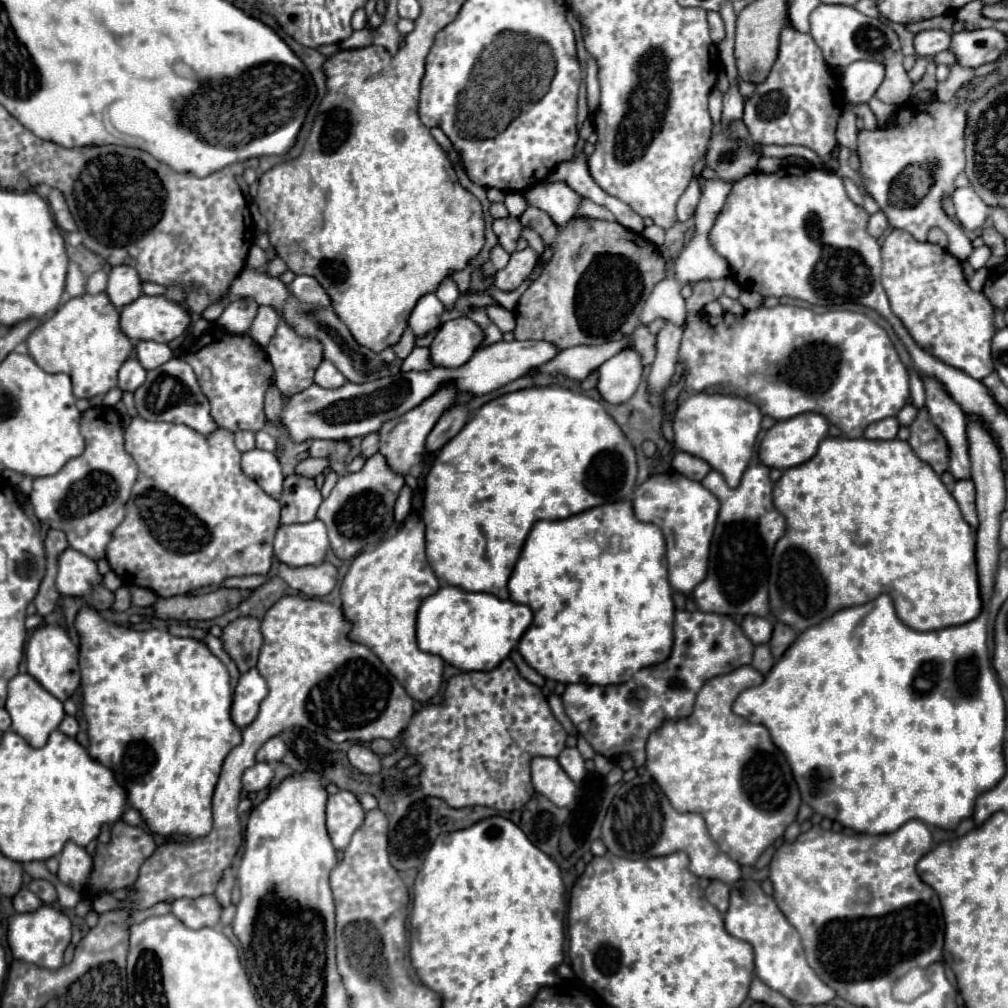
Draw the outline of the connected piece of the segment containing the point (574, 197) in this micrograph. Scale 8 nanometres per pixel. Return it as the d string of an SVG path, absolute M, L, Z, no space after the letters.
M540 182L538 186L524 192L526 204L536 206L552 216L558 226L564 226L572 216L576 216L580 194L576 194L566 182Z

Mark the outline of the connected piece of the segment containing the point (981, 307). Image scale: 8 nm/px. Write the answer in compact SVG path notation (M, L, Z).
M892 230L882 244L882 286L892 312L902 320L918 346L977 380L994 371L991 342L994 308L982 292L974 292L962 272L962 264L944 248L918 242L904 230Z

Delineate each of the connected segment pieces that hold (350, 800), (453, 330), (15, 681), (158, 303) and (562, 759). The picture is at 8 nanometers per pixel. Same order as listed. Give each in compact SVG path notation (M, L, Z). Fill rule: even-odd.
M340 790L328 798L326 804L326 826L334 848L344 850L352 834L362 826L364 808L354 792Z
M462 316L456 320L448 320L438 328L434 342L430 344L432 362L434 366L460 368L482 346L482 340L484 330L470 318Z
M16 674L8 684L8 698L6 698L6 710L12 718L12 732L18 732L30 746L42 748L50 736L50 732L58 730L58 724L64 720L66 712L62 702L52 696L48 690L44 690L30 674Z
M142 294L120 308L120 328L130 340L170 342L186 332L190 322L190 312L164 296Z
M564 748L558 756L558 762L560 766L564 768L564 772L576 782L580 784L586 776L586 770L584 770L584 758L580 756L578 748Z

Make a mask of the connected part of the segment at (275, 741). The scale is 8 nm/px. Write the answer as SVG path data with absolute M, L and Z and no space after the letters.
M274 736L262 744L262 748L256 754L256 760L258 762L280 762L284 754L286 754L286 744L278 736Z

